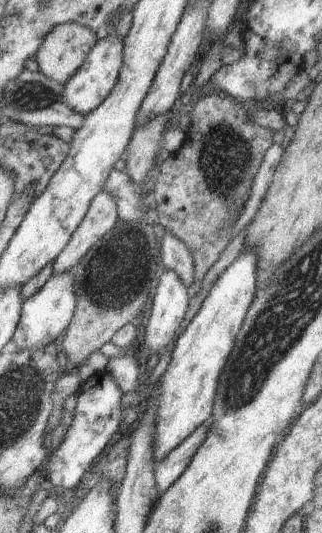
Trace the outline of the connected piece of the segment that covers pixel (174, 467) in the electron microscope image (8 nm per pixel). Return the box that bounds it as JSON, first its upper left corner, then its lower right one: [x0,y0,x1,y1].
[154,420,210,491]

